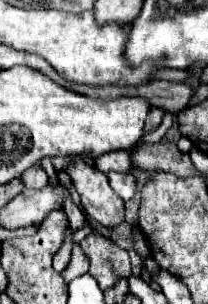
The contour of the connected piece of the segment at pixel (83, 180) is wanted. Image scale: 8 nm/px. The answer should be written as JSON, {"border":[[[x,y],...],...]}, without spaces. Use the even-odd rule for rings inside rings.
{"border":[[[74,158],[68,174],[76,186],[76,192],[80,194],[80,202],[86,214],[92,220],[102,224],[104,228],[114,228],[124,222],[124,202],[110,188],[106,174],[94,170],[78,158]]]}

